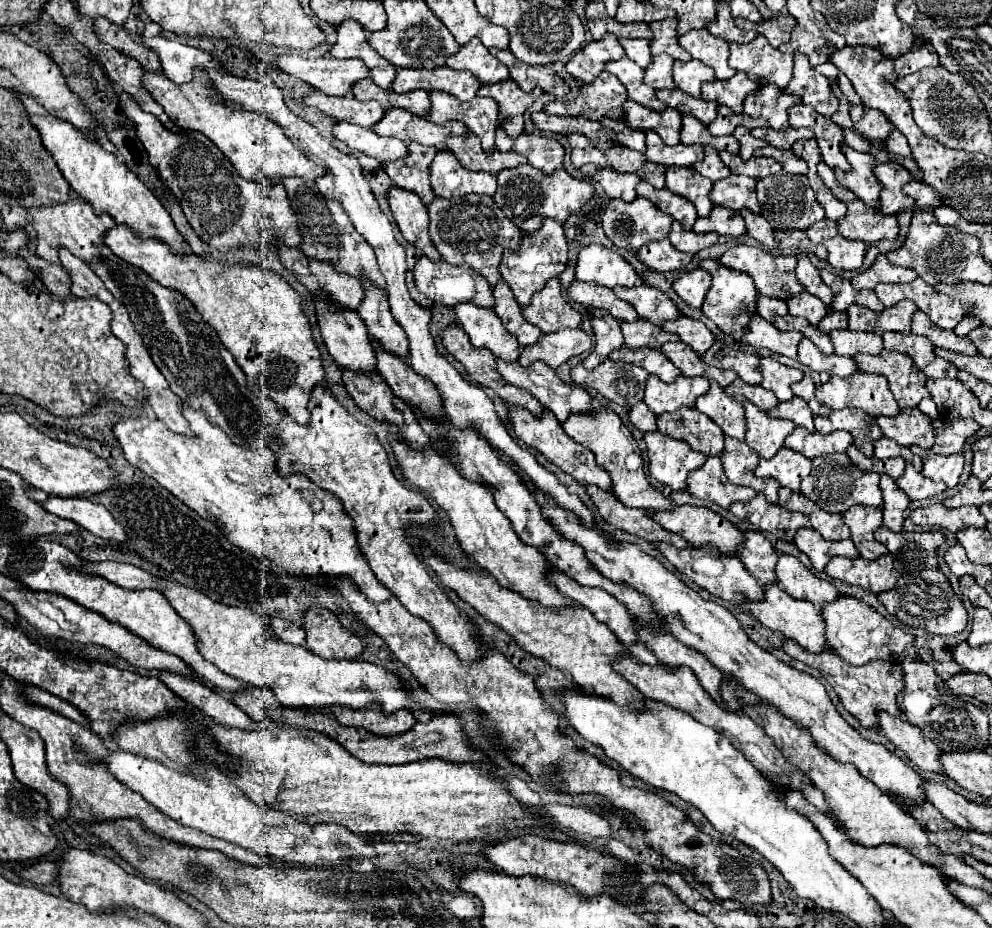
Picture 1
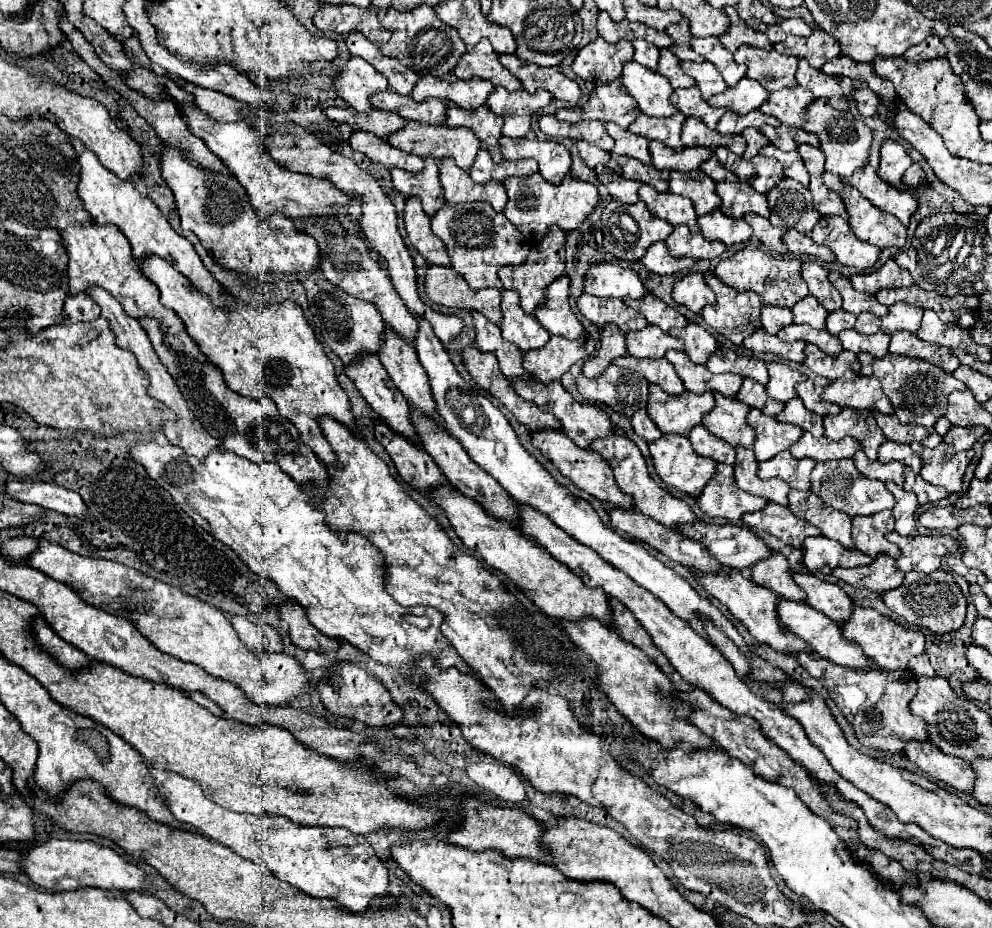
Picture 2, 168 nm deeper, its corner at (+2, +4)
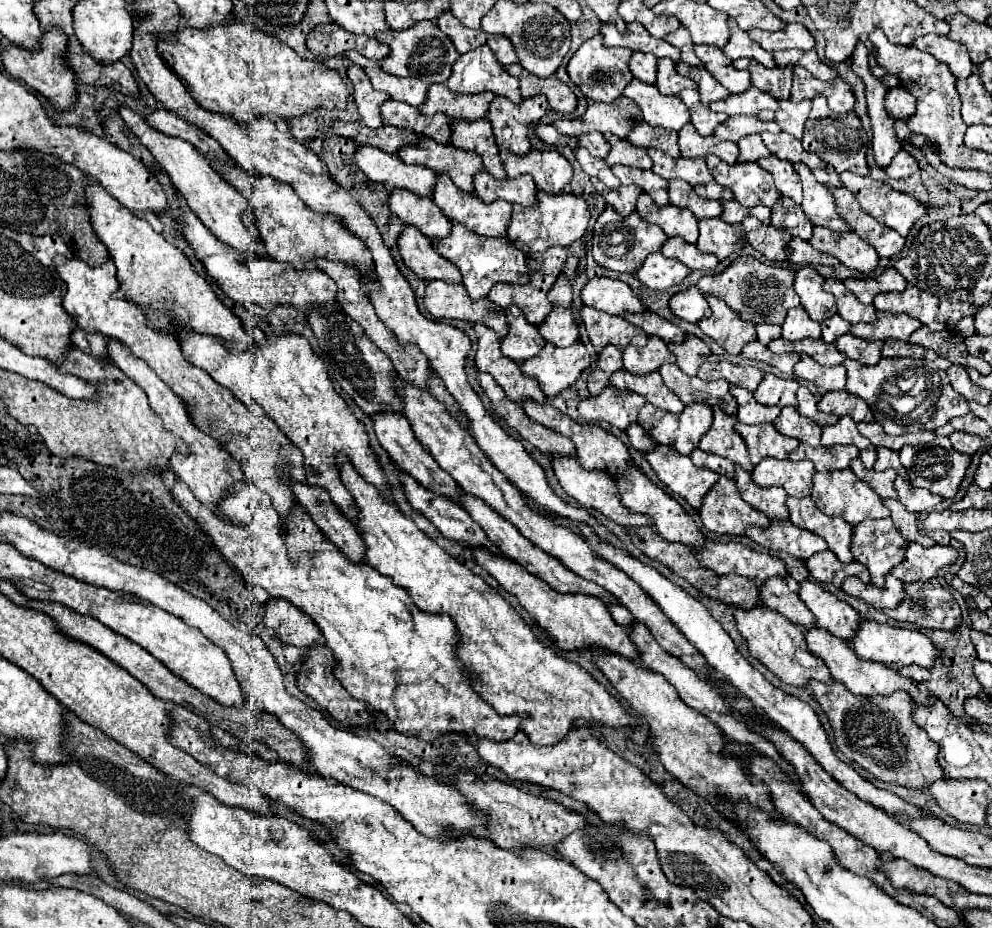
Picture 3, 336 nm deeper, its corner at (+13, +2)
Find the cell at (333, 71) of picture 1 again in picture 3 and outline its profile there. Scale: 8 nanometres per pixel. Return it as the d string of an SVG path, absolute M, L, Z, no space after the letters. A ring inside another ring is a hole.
M351 64L347 68L347 76L353 84L353 98L355 98L355 106L359 110L361 122L369 128L379 128L383 124L381 116L379 116L379 106L389 98L383 92L375 92L367 74L363 74L363 70L359 70L359 66Z

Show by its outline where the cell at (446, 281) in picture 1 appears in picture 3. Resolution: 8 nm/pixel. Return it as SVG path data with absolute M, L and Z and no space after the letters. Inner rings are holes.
M429 280L423 298L425 308L435 318L459 318L469 322L481 322L495 334L507 334L505 312L499 310L489 298L471 300L461 284L449 284L443 280Z

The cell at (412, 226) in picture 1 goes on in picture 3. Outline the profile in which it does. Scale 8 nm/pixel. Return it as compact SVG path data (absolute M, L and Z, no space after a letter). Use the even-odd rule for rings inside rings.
M403 226L399 240L399 254L403 262L423 280L445 280L445 282L461 282L459 270L441 254L437 254L431 246L429 238L423 238L415 226Z

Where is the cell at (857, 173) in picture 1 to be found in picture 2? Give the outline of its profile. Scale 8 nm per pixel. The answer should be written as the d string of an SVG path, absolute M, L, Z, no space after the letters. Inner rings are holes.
M870 164L864 170L854 172L848 178L848 184L858 188L858 192L876 208L896 216L904 226L910 224L912 214L918 210L918 200L910 192L902 192L896 186L884 182Z

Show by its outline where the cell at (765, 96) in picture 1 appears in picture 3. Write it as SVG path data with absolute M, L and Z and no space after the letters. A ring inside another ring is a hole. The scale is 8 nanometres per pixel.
M779 100L779 110L775 112L775 122L779 124L779 128L783 132L789 132L795 138L801 138L803 124L809 116L809 110L811 110L809 100L803 100L797 104L791 100Z

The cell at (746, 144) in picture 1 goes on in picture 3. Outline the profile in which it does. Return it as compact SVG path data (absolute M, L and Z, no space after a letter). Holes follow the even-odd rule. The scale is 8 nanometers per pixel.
M749 134L747 138L741 138L737 144L739 144L739 158L737 158L737 162L755 162L755 160L759 160L759 158L769 154L769 150L763 144L759 134Z

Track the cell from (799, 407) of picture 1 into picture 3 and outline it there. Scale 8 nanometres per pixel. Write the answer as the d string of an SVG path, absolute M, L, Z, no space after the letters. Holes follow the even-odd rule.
M783 408L779 418L773 422L773 426L785 434L785 436L791 436L791 438L797 438L799 442L805 442L813 448L819 446L819 440L821 440L821 428L811 422L811 418L803 418L797 408Z

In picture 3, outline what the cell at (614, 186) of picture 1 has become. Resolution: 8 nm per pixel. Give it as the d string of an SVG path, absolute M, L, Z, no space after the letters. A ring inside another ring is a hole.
M619 186L617 190L607 190L603 198L613 206L621 216L629 216L635 210L635 200L641 194L639 186Z

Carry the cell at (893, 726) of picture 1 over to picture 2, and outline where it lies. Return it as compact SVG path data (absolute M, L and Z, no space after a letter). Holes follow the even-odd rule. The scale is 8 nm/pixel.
M914 740L906 744L906 756L924 774L930 774L930 778L934 778L936 782L942 782L948 788L954 788L956 792L972 794L976 774L972 766L964 760L946 756L932 744L914 744Z

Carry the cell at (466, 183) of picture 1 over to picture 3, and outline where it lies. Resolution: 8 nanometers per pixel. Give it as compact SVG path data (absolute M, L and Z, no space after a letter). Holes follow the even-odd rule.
M437 174L433 200L453 222L461 222L483 236L505 236L511 218L511 202L495 200L485 204L475 194L463 194L447 174Z

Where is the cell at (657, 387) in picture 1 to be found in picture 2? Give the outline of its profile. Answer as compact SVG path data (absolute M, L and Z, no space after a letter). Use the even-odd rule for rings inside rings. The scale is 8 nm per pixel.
M650 384L646 412L662 434L688 436L692 428L702 424L702 416L712 408L714 394L710 392L704 392L702 396L694 396L692 392L684 392L682 396L666 396L662 388L654 388L654 384Z

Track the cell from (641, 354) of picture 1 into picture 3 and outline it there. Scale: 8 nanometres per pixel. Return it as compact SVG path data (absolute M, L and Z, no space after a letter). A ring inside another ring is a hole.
M617 370L615 374L611 374L611 386L633 390L645 396L647 402L651 402L653 406L673 412L673 414L685 408L685 404L671 390L667 390L667 386L663 386L663 378L659 372L627 374L627 370Z

